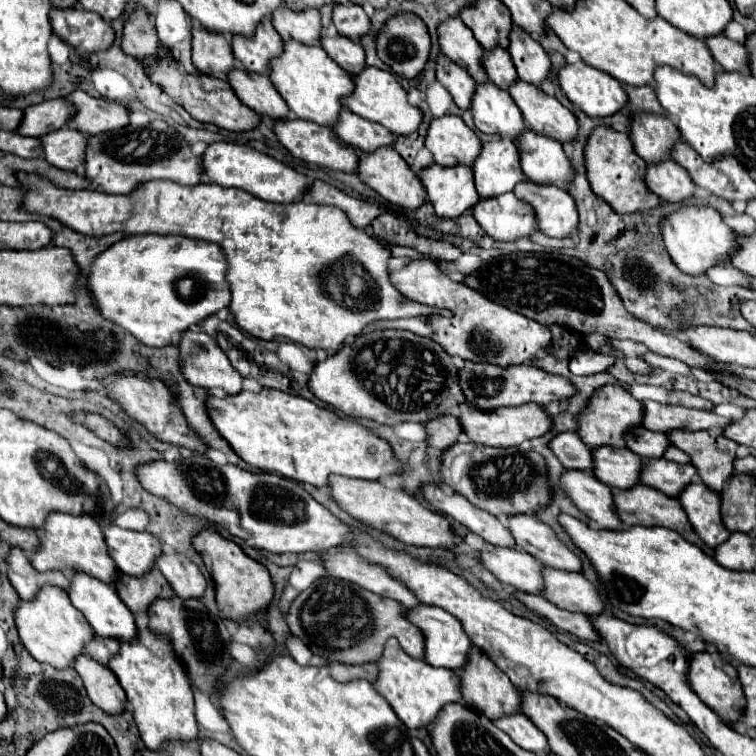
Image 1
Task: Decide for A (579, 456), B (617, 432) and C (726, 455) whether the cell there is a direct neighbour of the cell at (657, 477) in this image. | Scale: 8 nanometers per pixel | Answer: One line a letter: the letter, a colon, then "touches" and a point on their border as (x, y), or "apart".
A: apart
B: apart
C: touches (695, 468)

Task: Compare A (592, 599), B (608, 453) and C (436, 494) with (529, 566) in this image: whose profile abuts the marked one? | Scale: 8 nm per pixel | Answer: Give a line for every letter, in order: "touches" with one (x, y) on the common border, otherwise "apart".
A: touches (543, 580)
B: apart
C: touches (504, 547)

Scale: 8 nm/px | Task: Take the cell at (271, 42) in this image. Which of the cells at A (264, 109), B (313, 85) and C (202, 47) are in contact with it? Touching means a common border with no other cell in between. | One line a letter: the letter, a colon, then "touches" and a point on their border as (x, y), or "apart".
A: touches (251, 71)
B: touches (275, 56)
C: touches (232, 52)

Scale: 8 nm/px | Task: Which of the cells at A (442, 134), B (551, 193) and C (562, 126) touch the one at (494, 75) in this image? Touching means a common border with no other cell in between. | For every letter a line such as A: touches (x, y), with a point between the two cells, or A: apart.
A: apart
B: apart
C: touches (511, 84)

